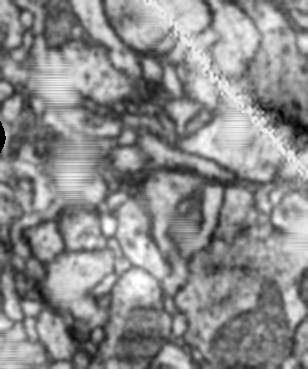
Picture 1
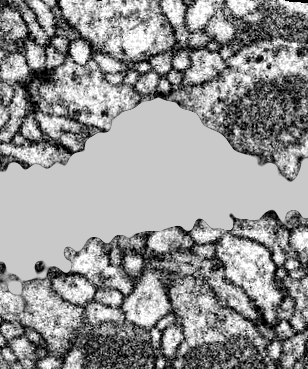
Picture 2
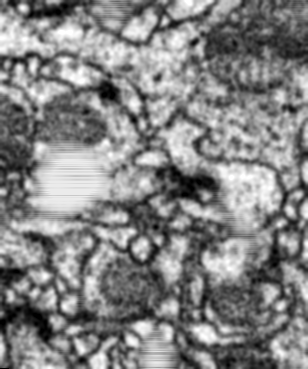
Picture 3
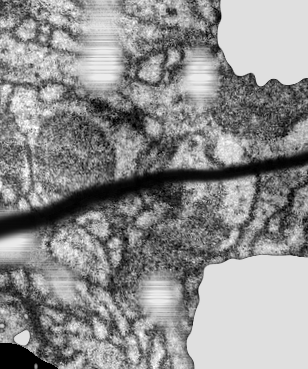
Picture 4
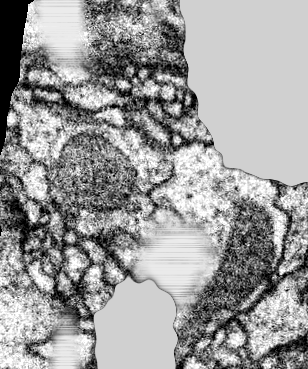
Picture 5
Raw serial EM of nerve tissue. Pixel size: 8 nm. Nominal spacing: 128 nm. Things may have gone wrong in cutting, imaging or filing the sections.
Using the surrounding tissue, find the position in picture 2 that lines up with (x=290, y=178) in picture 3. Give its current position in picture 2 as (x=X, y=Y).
(x=280, y=252)

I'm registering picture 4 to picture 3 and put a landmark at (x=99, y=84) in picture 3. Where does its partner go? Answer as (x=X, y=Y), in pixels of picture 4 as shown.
(x=106, y=116)

